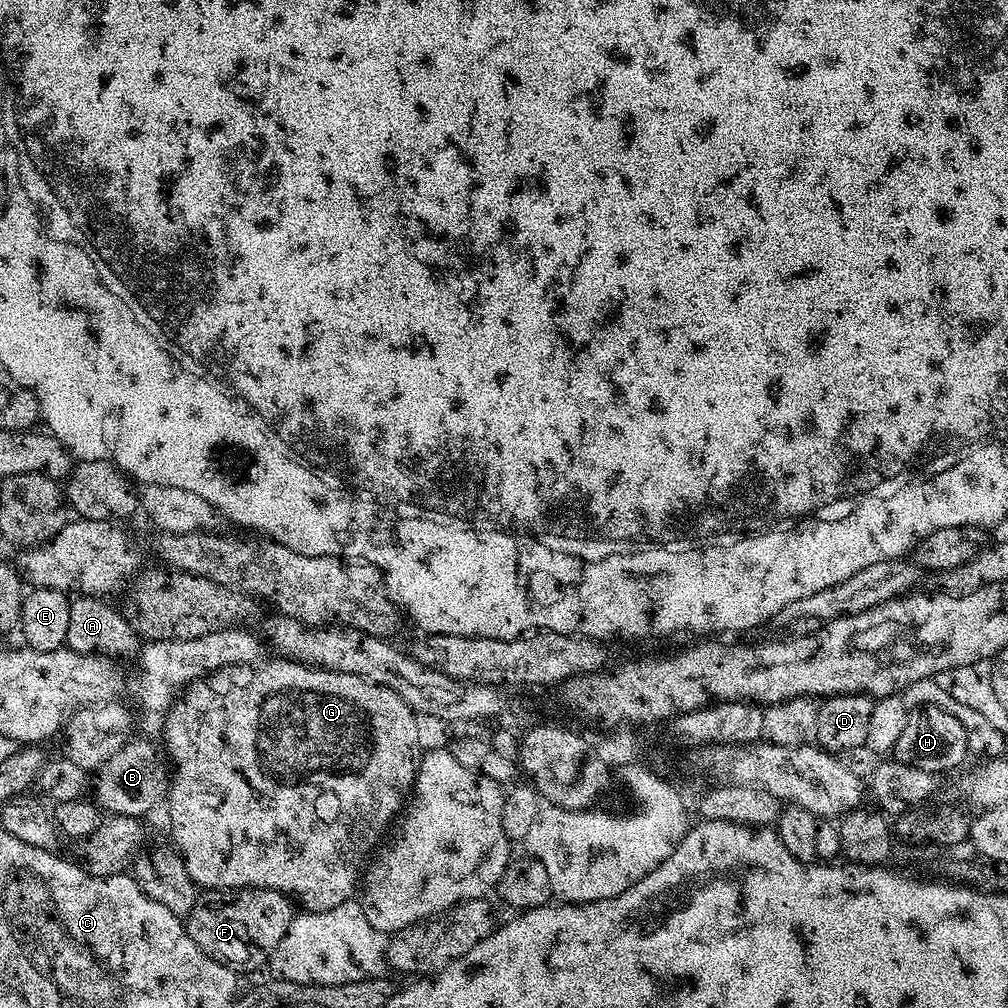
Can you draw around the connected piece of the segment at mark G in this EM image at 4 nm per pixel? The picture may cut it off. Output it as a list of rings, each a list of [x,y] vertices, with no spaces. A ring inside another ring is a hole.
[[[291,658],[275,659],[265,659],[255,666],[222,668],[195,680],[183,689],[182,695],[163,717],[165,720],[162,748],[170,761],[166,805],[168,804],[168,820],[172,823],[171,843],[182,858],[186,874],[190,874],[197,889],[269,888],[294,898],[301,909],[310,912],[334,910],[334,906],[342,906],[342,902],[353,899],[362,869],[373,855],[374,849],[381,843],[380,835],[383,834],[384,827],[386,832],[389,825],[397,819],[406,797],[412,791],[412,783],[416,780],[416,771],[422,755],[420,728],[416,725],[418,717],[410,706],[406,706],[406,702],[402,702],[402,698],[398,698],[398,694],[394,694],[394,690],[378,686],[365,676],[327,672],[325,668],[297,664]]]

